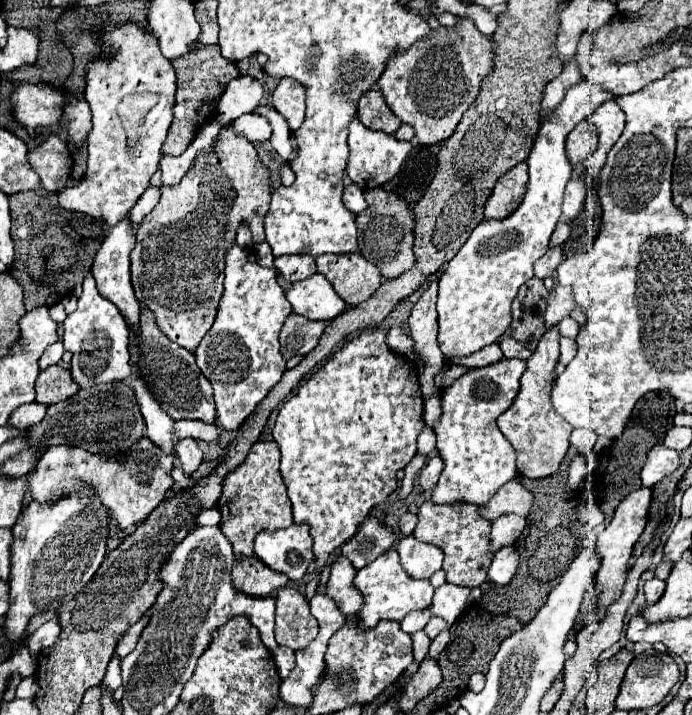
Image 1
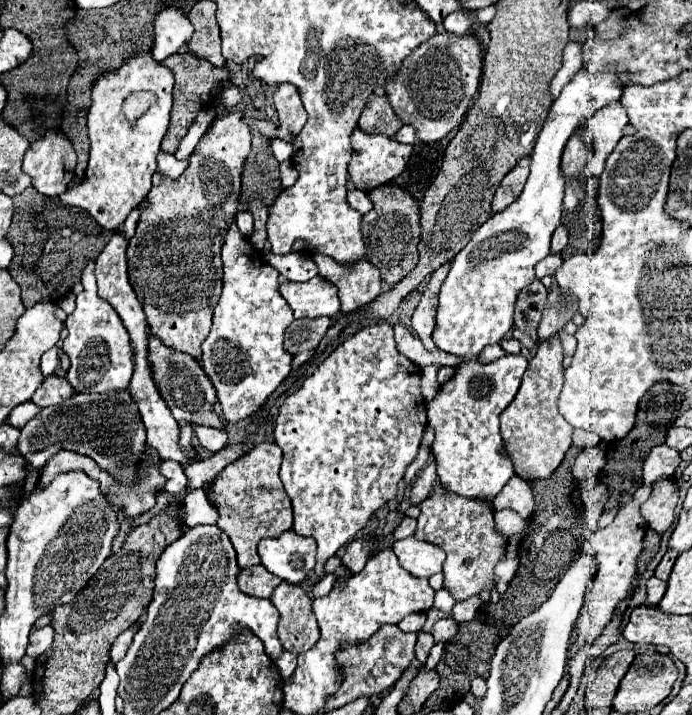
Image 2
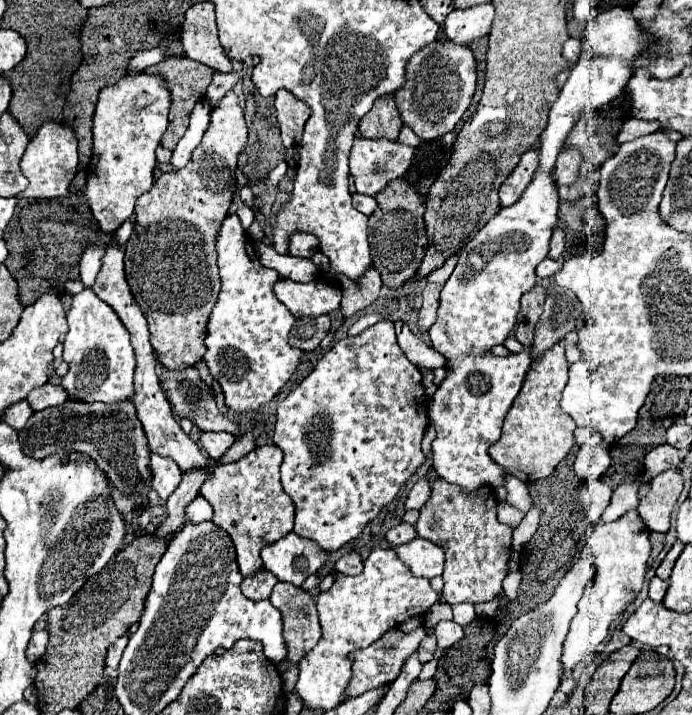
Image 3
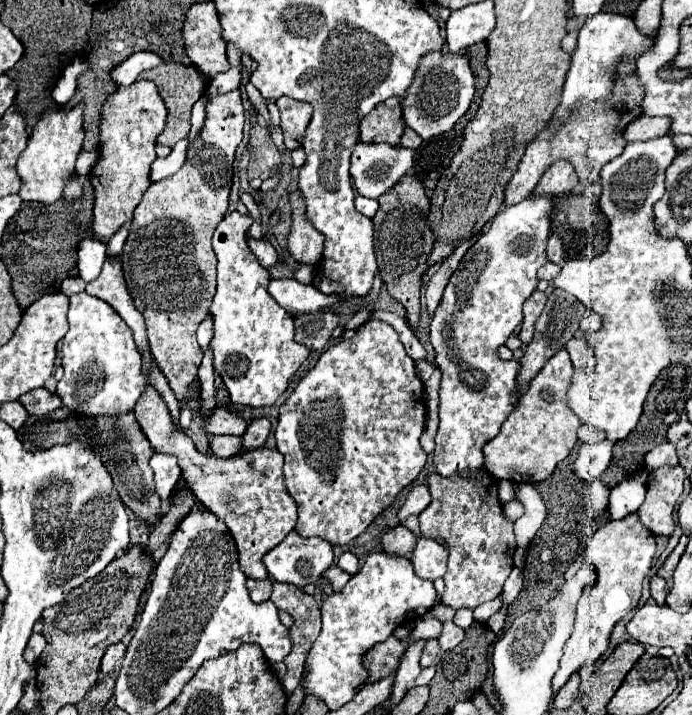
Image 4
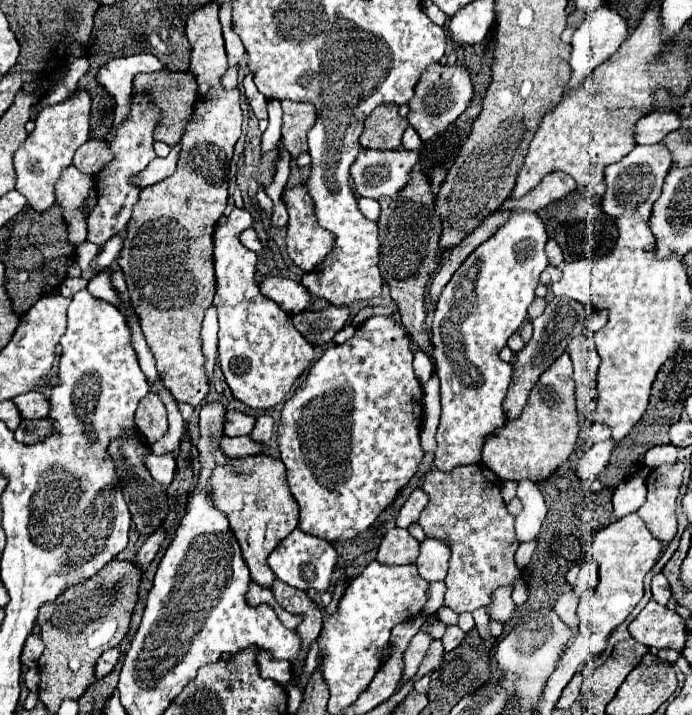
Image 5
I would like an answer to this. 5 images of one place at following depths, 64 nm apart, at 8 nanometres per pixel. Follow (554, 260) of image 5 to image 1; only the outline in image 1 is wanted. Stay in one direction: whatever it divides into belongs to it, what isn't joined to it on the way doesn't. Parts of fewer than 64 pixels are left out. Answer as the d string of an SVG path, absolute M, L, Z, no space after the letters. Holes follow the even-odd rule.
M560 222L560 224L556 226L552 238L550 238L550 246L552 246L552 248L554 248L554 246L562 246L562 244L568 240L568 236L570 236L570 226L568 226L566 222Z

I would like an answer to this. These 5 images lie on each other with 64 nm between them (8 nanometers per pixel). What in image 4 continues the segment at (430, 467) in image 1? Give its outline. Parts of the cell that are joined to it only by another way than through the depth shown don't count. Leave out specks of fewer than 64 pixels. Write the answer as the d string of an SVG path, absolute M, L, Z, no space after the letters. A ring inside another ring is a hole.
M420 484L420 486L414 486L412 488L412 492L408 494L408 498L406 498L406 502L404 502L404 506L400 508L400 512L398 512L398 518L400 518L400 524L408 518L408 516L418 516L424 508L426 508L426 504L430 504L430 492L428 492L428 488L424 486L424 484Z

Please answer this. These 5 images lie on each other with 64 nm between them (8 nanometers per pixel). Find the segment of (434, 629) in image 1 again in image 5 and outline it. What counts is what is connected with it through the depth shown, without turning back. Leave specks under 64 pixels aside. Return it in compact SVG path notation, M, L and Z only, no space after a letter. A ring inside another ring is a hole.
M448 626L446 634L444 634L444 638L442 638L442 642L444 642L444 650L446 650L446 652L454 650L454 648L462 642L462 638L464 638L464 632L462 632L458 626Z

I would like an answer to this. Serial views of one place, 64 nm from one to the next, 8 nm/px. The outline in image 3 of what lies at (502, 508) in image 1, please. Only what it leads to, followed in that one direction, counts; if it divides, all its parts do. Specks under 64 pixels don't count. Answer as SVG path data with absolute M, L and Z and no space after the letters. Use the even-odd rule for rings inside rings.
M508 476L506 478L506 488L508 488L508 502L516 508L520 508L522 512L528 512L530 506L532 506L532 498L530 498L530 492L528 492L528 484L520 482L518 478L514 476Z

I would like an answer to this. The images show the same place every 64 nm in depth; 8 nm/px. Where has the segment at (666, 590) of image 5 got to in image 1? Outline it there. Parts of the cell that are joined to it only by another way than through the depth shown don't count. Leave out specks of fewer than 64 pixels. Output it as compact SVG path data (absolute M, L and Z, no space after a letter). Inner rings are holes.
M658 578L646 580L646 584L644 584L644 592L646 592L646 600L648 600L648 604L656 604L656 602L660 600L660 596L664 594L664 580L658 580Z

